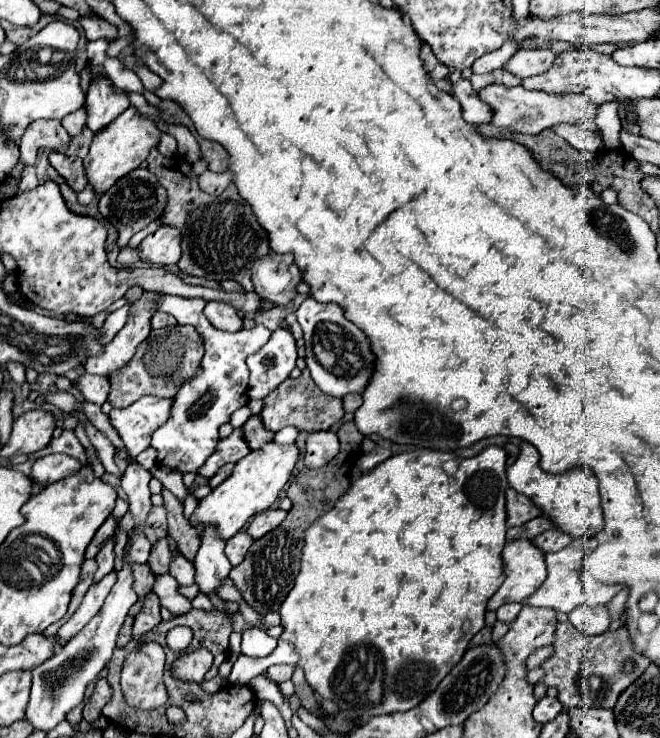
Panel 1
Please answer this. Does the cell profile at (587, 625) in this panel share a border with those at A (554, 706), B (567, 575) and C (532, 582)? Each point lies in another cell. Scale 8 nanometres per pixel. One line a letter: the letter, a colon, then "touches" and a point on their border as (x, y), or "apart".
A: apart
B: touches (588, 605)
C: apart

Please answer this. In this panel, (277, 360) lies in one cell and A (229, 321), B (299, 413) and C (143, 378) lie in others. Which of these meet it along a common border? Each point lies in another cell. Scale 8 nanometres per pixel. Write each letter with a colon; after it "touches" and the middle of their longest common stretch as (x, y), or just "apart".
A: apart
B: touches (275, 389)
C: apart

